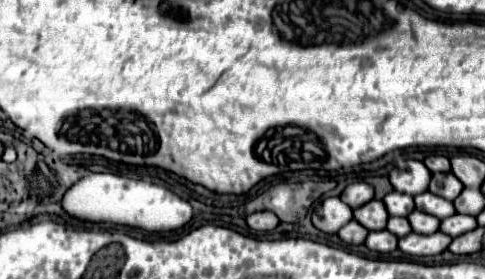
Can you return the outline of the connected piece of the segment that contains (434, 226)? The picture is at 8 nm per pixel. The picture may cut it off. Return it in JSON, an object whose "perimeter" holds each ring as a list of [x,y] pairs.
{"perimeter":[[[412,211],[408,215],[408,221],[412,225],[412,231],[422,233],[422,235],[430,235],[430,233],[438,231],[438,227],[440,227],[440,219],[436,219],[434,215],[426,215],[422,211]]]}

